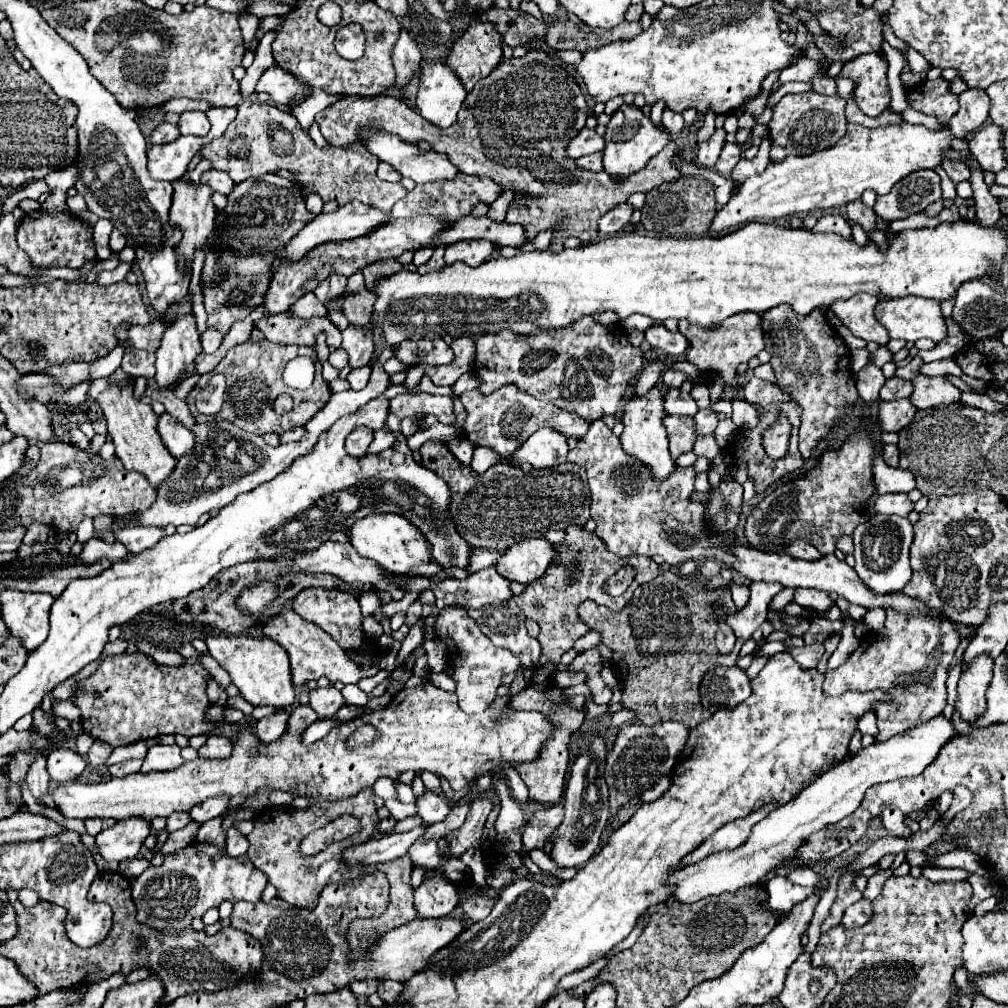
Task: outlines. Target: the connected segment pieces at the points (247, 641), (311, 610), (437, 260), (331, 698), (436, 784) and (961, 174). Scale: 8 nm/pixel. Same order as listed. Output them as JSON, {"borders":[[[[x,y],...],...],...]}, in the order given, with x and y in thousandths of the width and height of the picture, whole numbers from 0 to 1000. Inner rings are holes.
{"borders":[[[[209,631],[203,635],[207,649],[223,663],[229,677],[237,683],[239,690],[251,700],[267,700],[273,704],[285,704],[293,696],[293,681],[287,671],[287,651],[271,635],[257,631]]],[[[303,583],[295,589],[293,597],[291,597],[291,605],[311,617],[311,619],[316,619],[322,627],[326,627],[334,639],[340,643],[340,645],[350,645],[350,643],[360,643],[366,639],[366,633],[364,629],[360,627],[360,621],[358,621],[358,615],[360,615],[360,609],[358,609],[358,603],[356,603],[356,593],[348,587],[342,587],[342,585],[324,585],[324,583]]],[[[438,242],[438,246],[432,246],[432,248],[430,248],[430,254],[426,256],[426,260],[422,260],[420,264],[416,264],[414,270],[416,270],[416,272],[422,272],[422,270],[428,270],[428,268],[439,266],[439,264],[441,264],[441,260],[439,260],[439,250],[441,250],[441,244]]],[[[311,683],[307,685],[307,700],[314,706],[314,710],[320,712],[328,712],[334,708],[334,704],[338,700],[342,700],[342,692],[338,690],[336,685],[316,685]]],[[[423,764],[418,765],[417,771],[421,777],[421,780],[424,783],[428,784],[429,786],[432,786],[433,788],[436,788],[437,790],[441,790],[441,792],[443,792],[443,790],[438,782],[437,771]]],[[[938,159],[938,161],[936,161],[936,169],[939,171],[939,175],[941,175],[947,183],[963,177],[963,169],[961,169],[953,159]]]]}

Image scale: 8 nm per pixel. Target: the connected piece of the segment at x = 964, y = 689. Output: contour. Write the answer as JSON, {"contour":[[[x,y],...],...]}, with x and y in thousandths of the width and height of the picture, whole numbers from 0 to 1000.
{"contour":[[[971,651],[965,659],[961,659],[949,681],[949,696],[947,704],[955,714],[965,716],[973,706],[977,706],[977,687],[985,673],[985,655],[981,651]]]}

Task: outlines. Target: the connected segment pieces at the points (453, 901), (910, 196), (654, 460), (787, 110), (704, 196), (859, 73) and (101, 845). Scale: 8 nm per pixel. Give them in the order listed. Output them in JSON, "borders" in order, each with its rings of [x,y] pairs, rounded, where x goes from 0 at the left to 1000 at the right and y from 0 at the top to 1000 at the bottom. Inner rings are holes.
{"borders":[[[[432,863],[434,869],[430,873],[424,873],[420,875],[414,883],[412,883],[412,903],[414,903],[414,911],[436,911],[436,909],[445,909],[451,899],[453,899],[453,881],[447,873],[443,873],[439,869],[438,863]]],[[[928,169],[906,171],[894,183],[888,183],[882,192],[870,194],[868,212],[880,220],[916,210],[924,200],[934,198],[934,175]]],[[[650,383],[644,391],[620,401],[620,411],[618,411],[620,427],[616,431],[618,446],[624,452],[636,456],[636,460],[640,460],[646,466],[648,478],[652,478],[652,480],[660,478],[668,470],[668,466],[672,464],[668,454],[666,454],[666,448],[664,448],[664,437],[662,437],[662,429],[660,429],[660,423],[658,423],[658,413],[660,413],[658,389]]],[[[807,89],[797,93],[779,93],[767,107],[767,119],[763,121],[763,135],[765,135],[765,159],[775,161],[779,155],[787,153],[791,155],[791,147],[797,147],[801,151],[818,149],[834,135],[838,135],[838,99],[834,95],[816,95]]],[[[676,175],[670,181],[662,181],[646,190],[642,190],[640,204],[636,206],[636,222],[640,228],[648,228],[652,234],[684,234],[688,228],[689,232],[695,228],[703,228],[707,214],[711,210],[711,200],[707,194],[705,181],[697,177]]],[[[876,52],[854,54],[836,63],[832,77],[846,79],[848,103],[860,115],[872,115],[884,103],[880,81],[880,58]]],[[[126,812],[94,829],[94,845],[104,855],[120,855],[124,851],[134,851],[146,829],[148,829],[146,813]]]]}

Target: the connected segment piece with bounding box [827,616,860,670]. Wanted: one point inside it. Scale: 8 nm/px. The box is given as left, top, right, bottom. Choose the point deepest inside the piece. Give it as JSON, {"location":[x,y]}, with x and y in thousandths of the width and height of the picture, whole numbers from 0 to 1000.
{"location":[842,638]}

